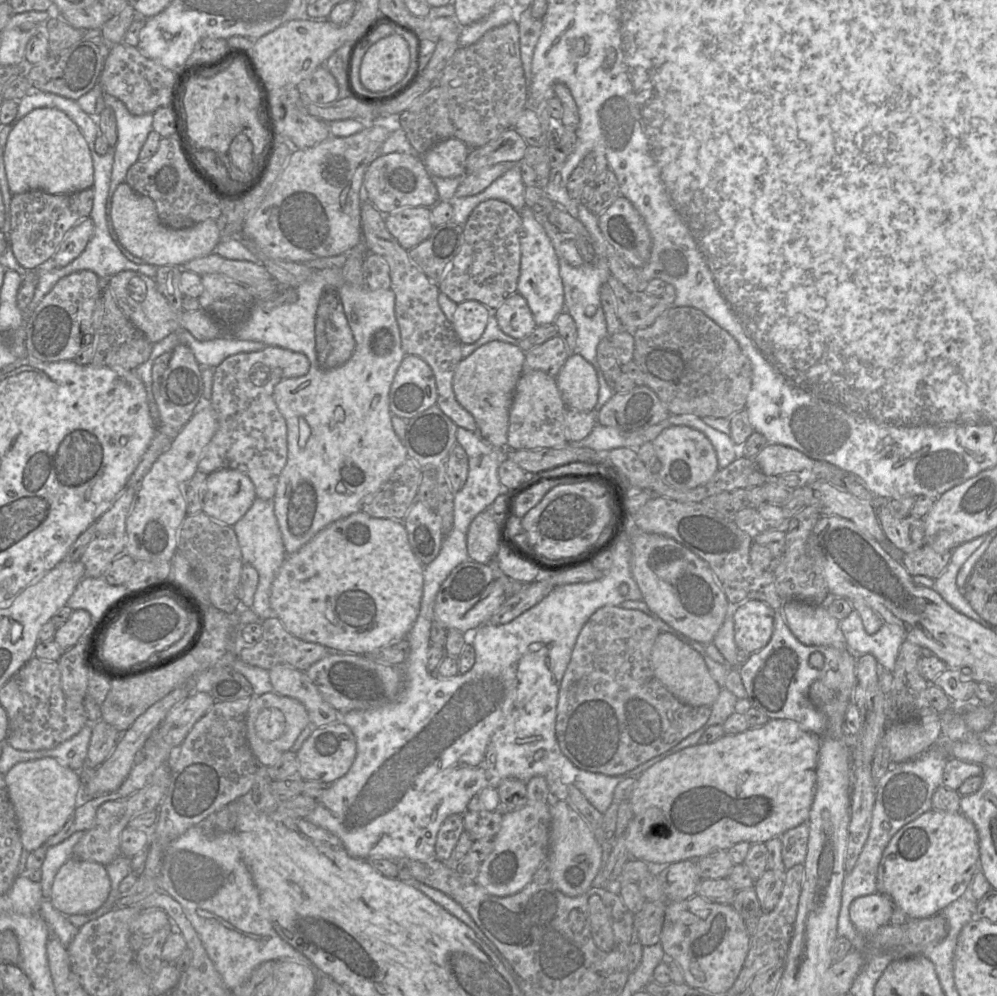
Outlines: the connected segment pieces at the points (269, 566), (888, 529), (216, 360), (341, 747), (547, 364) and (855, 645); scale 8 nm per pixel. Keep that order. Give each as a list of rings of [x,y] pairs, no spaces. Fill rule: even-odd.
[[[256,497],[250,509],[233,526],[241,549],[244,563],[251,564],[258,572],[259,583],[254,594],[252,610],[264,620],[275,616],[270,606],[270,592],[273,580],[284,562],[287,553],[282,534],[274,512],[274,500]]]
[[[888,502],[878,508],[877,517],[888,541],[904,553],[913,552],[925,544],[922,518],[896,518],[891,515]]]
[[[185,328],[177,332],[180,342],[192,350],[201,367],[217,367],[231,355],[241,352],[254,352],[266,347],[262,342],[239,340],[232,336],[220,336],[212,340],[200,341]]]
[[[342,721],[316,728],[297,752],[298,776],[304,781],[332,784],[349,771],[356,753],[355,735]]]
[[[555,335],[525,352],[524,371],[541,370],[556,377],[569,356],[566,341]]]
[[[854,610],[840,621],[839,627],[852,654],[856,657],[871,654],[880,666],[893,672],[899,649],[906,641],[905,631],[900,626],[883,622],[878,632],[868,634],[859,613]]]

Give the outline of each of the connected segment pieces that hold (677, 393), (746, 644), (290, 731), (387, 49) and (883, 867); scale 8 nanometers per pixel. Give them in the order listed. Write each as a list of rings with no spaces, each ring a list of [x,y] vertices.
[[[671,305],[651,325],[635,330],[633,337],[633,360],[644,375],[644,385],[658,395],[670,414],[729,419],[745,410],[753,379],[750,360],[735,338],[703,311],[691,306]]]
[[[749,600],[733,615],[734,640],[739,650],[750,655],[770,641],[775,620],[774,610],[765,602]]]
[[[276,692],[255,696],[250,703],[247,716],[247,740],[260,765],[274,765],[287,751],[290,751],[297,737],[310,723],[305,706],[295,698]]]
[[[388,33],[364,54],[360,66],[361,83],[372,92],[386,92],[404,78],[409,65],[406,41]]]
[[[932,809],[902,827],[890,840],[878,868],[877,892],[889,897],[911,919],[929,918],[941,913],[962,897],[978,869],[980,839],[973,822],[962,812],[950,813]]]

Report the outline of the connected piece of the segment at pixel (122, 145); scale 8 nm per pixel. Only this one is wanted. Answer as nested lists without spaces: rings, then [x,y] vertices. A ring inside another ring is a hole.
[[[104,93],[104,102],[114,111],[118,133],[106,201],[106,212],[111,214],[113,194],[118,185],[126,181],[128,169],[138,161],[139,153],[153,130],[153,113],[133,115],[122,101],[107,93]]]

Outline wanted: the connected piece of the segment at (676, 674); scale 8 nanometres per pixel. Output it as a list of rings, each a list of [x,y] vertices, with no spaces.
[[[660,632],[651,651],[651,664],[656,678],[681,702],[690,706],[712,706],[720,686],[711,676],[702,656],[676,636]]]

